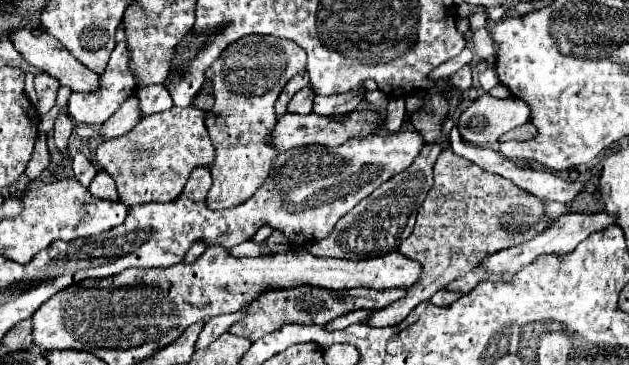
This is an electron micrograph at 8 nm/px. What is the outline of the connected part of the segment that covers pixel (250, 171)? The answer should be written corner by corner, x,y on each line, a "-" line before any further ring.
245,36
243,40
237,40
235,44
229,44
221,58
207,70
207,78
213,82
213,94
215,94
215,106
205,116
205,126
209,130
213,148
215,148
215,164
211,166
213,186
207,194
207,208
223,210
237,206
253,196
253,192
271,176
271,168
275,162
275,156
279,156
279,150
271,144
271,132
277,124
275,114
275,100
279,98
285,84
299,72
305,70
305,52
291,40
273,38
273,36

